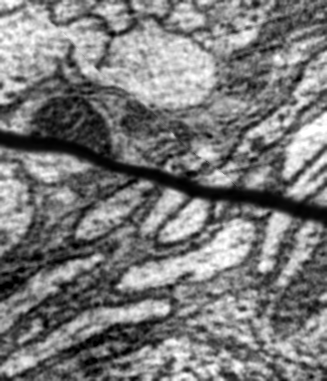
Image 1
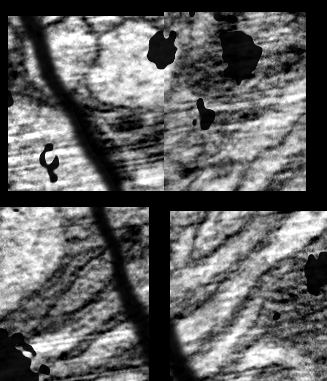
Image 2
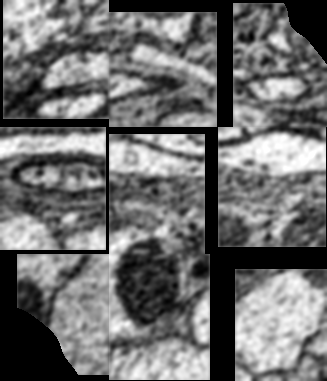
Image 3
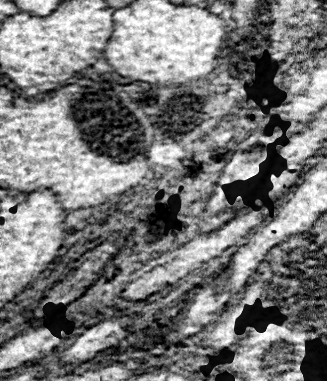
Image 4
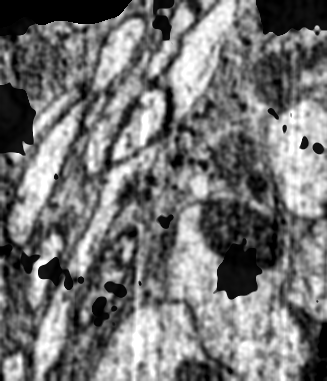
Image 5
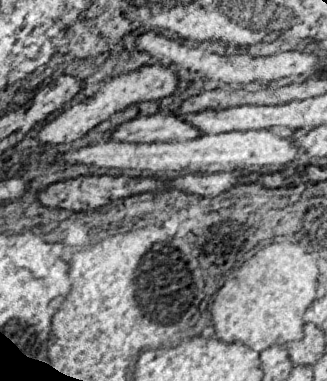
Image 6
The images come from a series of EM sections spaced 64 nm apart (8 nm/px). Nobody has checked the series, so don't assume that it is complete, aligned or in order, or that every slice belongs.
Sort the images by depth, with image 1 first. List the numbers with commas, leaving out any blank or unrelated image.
1, 6, 3, 5, 2, 4

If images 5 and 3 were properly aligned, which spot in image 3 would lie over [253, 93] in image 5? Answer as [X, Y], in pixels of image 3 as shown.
[290, 219]

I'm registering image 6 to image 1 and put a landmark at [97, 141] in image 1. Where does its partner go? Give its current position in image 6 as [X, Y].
[171, 262]

